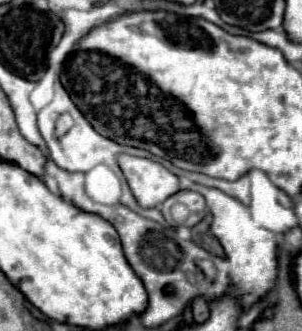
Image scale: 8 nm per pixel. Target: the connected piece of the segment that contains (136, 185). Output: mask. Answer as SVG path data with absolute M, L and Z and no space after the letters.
M123 153L119 155L119 165L141 207L159 207L181 189L179 177L153 159Z

